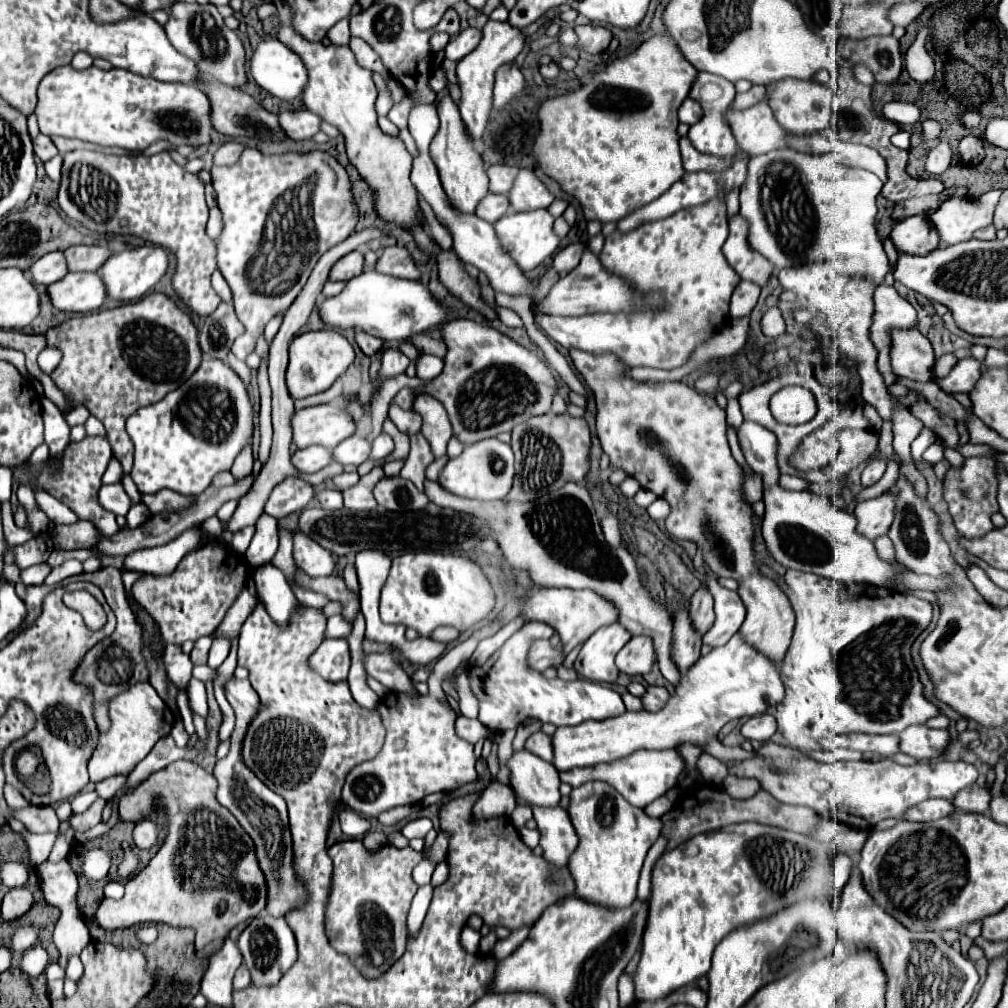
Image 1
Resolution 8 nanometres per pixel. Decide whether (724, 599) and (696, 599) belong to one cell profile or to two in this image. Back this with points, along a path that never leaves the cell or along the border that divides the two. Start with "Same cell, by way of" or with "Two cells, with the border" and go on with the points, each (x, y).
Two cells, with the border (702, 635), (706, 634), (708, 627), (711, 627), (714, 622), (714, 596), (704, 581)

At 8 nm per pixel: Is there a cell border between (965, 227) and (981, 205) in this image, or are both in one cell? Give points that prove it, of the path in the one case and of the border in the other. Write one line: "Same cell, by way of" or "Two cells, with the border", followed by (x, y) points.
Same cell, by way of (973, 216)

